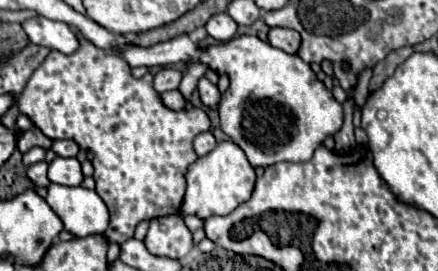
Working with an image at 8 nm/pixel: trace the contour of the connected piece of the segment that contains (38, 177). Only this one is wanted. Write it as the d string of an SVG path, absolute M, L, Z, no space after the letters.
M40 161L40 163L34 163L28 167L28 179L34 181L36 187L48 187L50 181L46 177L46 161Z

